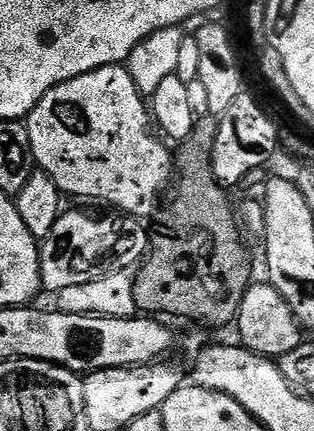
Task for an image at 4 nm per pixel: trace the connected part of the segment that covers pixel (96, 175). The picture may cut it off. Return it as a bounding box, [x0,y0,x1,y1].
[27,64,175,217]

